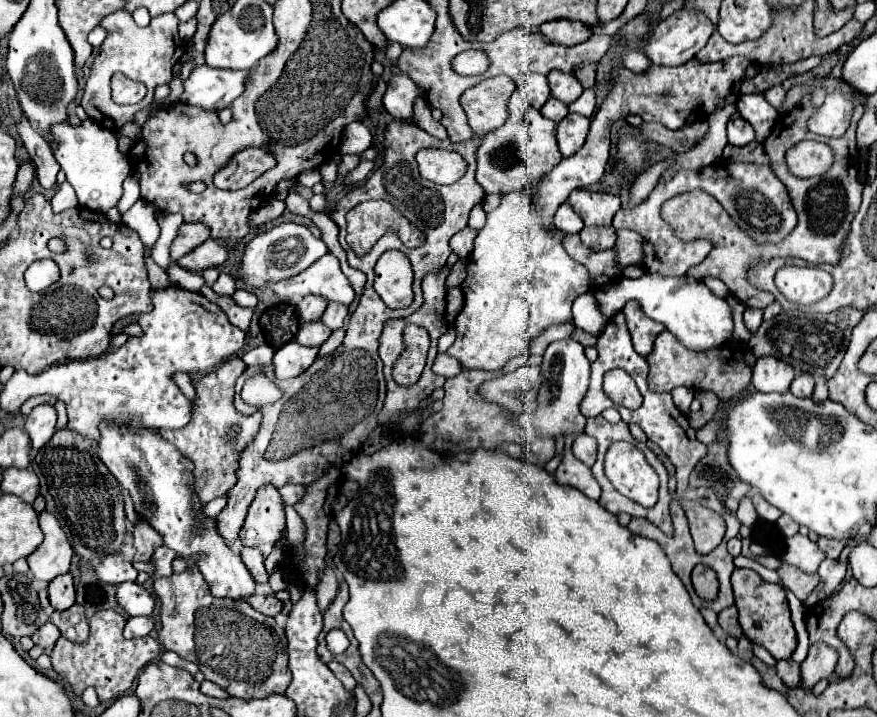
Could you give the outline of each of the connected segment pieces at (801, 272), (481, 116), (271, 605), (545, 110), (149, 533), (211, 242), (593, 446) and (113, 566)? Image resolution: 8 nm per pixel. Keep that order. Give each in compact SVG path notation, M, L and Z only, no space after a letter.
M783 266L777 270L775 284L787 300L797 304L813 304L829 294L833 278L819 268Z
M497 76L463 92L463 108L471 114L471 124L477 124L477 134L499 128L507 118L507 100L515 84L511 78Z
M253 596L253 598L249 598L247 600L257 612L261 612L261 614L265 614L265 616L277 616L281 610L283 610L283 604L275 598L275 596L267 596L267 598L263 598L263 596Z
M549 98L547 102L545 102L545 106L541 108L541 114L545 116L545 118L551 118L553 122L561 122L567 114L569 114L569 110L567 110L567 104L565 102L559 102L557 98Z
M137 514L137 522L133 526L133 548L135 548L133 562L151 560L155 548L159 548L159 546L163 546L161 534L157 534L157 530L153 530L153 526L149 522L145 522L145 518L141 518L141 514Z
M209 238L203 242L203 246L197 246L185 258L181 258L177 264L183 266L189 272L201 272L205 268L219 268L223 266L231 256L231 250L227 248L225 242Z
M577 434L575 442L573 442L573 454L575 458L579 458L583 464L593 466L595 464L595 456L597 456L597 440L589 434Z
M119 552L101 558L99 564L93 564L93 572L101 582L107 582L107 584L121 584L127 580L135 582L137 578L137 572L131 566L131 562L127 562Z

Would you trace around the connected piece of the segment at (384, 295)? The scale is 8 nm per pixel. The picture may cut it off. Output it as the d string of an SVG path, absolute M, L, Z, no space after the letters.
M387 250L375 266L375 292L389 308L405 308L413 302L413 272L401 250Z

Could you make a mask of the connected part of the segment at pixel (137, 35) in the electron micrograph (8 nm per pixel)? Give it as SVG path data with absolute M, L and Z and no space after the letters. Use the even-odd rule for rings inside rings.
M117 10L117 12L109 14L107 18L103 18L101 24L103 24L103 28L107 28L109 34L107 34L105 42L101 44L99 54L93 60L91 74L89 74L89 80L85 84L85 94L81 98L81 106L85 108L87 116L93 122L115 132L121 126L125 126L127 122L131 122L135 112L147 108L153 102L153 92L159 84L167 84L173 78L173 68L185 52L185 42L179 38L179 32L177 32L179 20L171 12L151 18L151 24L145 28L139 28L135 24L135 20L131 18L131 14L125 10ZM115 72L123 72L127 78L143 82L147 86L145 100L135 104L135 106L115 104L111 100L111 88L109 88L109 80Z

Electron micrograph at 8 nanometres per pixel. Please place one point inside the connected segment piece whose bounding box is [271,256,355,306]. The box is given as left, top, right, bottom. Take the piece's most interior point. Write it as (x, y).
(324, 277)

